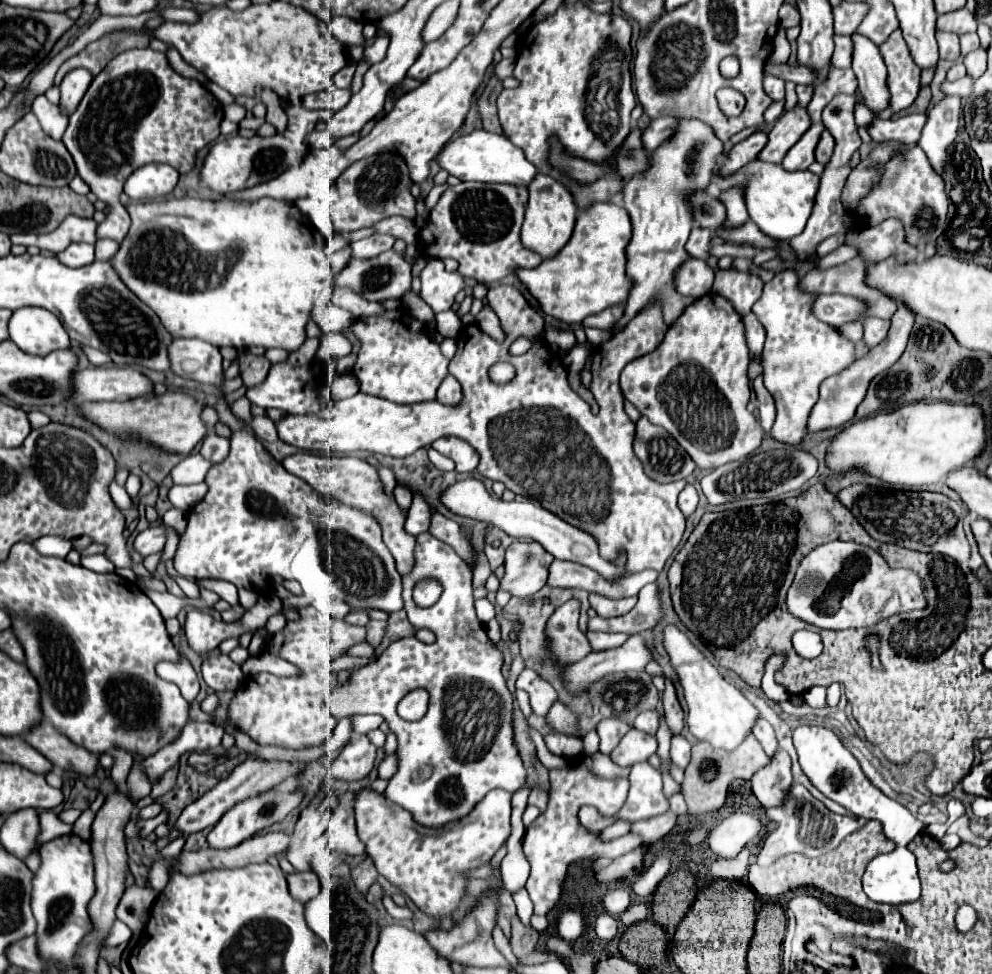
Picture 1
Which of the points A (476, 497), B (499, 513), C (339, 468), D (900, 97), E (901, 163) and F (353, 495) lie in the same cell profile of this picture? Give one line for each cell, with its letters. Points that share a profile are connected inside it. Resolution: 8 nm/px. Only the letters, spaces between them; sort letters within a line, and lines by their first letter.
A B
C F
D
E

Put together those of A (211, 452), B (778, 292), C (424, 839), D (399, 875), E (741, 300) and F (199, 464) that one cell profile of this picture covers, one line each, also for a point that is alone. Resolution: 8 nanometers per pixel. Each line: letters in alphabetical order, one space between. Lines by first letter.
A
B
C D
E
F

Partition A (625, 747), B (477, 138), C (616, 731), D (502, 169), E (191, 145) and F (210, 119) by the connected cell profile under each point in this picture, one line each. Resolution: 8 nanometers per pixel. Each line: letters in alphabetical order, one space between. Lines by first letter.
A
B D
C
E F

